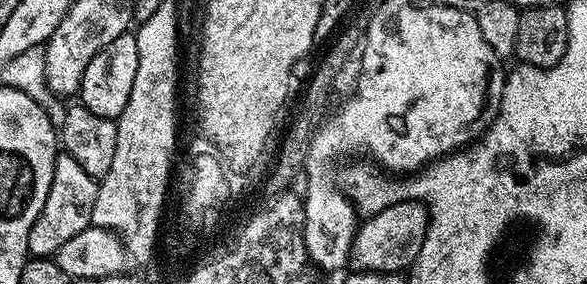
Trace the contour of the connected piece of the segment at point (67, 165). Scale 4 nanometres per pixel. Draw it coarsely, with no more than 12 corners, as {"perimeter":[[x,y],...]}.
{"perimeter":[[59,155],[29,256],[53,258],[91,228],[98,181]]}

